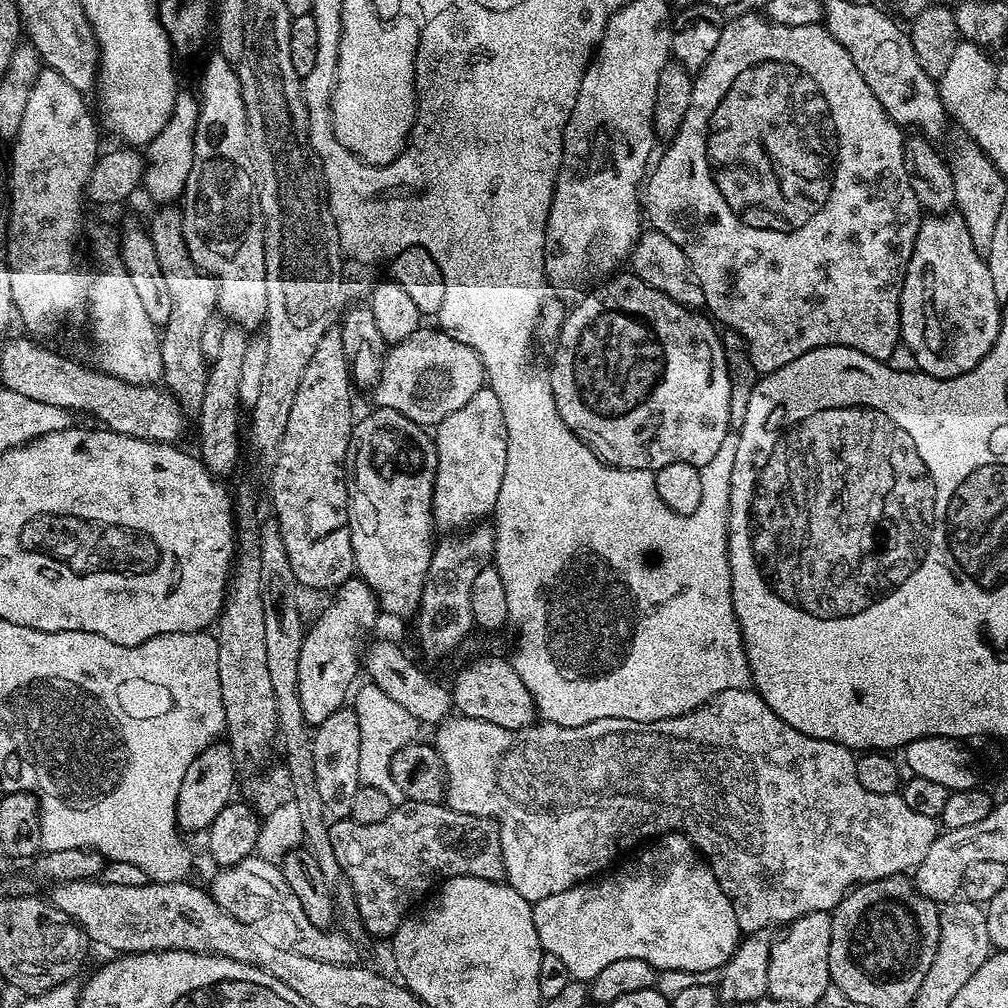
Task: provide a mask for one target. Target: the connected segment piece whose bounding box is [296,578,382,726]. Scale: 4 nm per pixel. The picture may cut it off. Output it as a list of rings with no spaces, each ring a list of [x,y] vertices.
[[[359,578],[342,582],[334,593],[336,593],[336,597],[325,606],[324,613],[313,624],[311,621],[310,627],[305,631],[302,648],[298,654],[296,689],[304,715],[304,723],[308,726],[326,722],[326,718],[330,718],[330,714],[334,714],[339,708],[345,707],[347,700],[344,699],[347,698],[348,691],[350,691],[349,696],[353,691],[352,683],[356,680],[356,671],[359,673],[362,668],[362,660],[359,655],[348,656],[348,640],[362,639],[364,632],[370,631],[375,626],[376,615],[381,615],[382,612],[376,595],[372,592],[372,587]]]

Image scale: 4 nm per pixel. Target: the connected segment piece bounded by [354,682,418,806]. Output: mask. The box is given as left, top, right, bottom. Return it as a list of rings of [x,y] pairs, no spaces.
[[[365,683],[360,693],[355,693],[356,721],[360,727],[360,753],[358,754],[358,774],[363,786],[374,786],[374,790],[382,790],[386,798],[390,798],[393,806],[405,803],[405,796],[391,777],[391,758],[396,751],[417,739],[418,722],[394,698],[386,698],[382,690],[374,683]]]

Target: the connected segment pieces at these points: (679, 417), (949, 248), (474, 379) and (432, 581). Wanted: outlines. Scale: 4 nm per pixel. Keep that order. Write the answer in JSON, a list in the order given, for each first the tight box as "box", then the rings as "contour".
[{"box":[548,274,730,470],"contour":[[[627,274],[616,276],[605,282],[601,288],[596,288],[576,309],[569,311],[560,327],[560,334],[555,341],[556,353],[552,356],[552,368],[548,372],[548,381],[552,387],[552,397],[556,403],[562,422],[582,443],[588,445],[605,464],[613,468],[642,468],[659,470],[674,462],[686,462],[694,467],[703,469],[718,449],[722,446],[722,438],[729,432],[730,422],[730,374],[726,370],[724,347],[720,341],[721,333],[716,332],[717,325],[707,315],[672,301],[666,294],[647,285],[642,278]]]},{"box":[900,210,1001,380],"contour":[[[952,210],[925,215],[920,222],[900,291],[900,339],[903,347],[914,354],[917,369],[940,380],[949,380],[974,370],[974,366],[986,358],[1000,333],[1000,300],[1001,293],[994,290],[994,281],[990,279],[987,259],[974,250],[970,230],[966,230],[963,217]]]},{"box":[375,327,486,426],"contour":[[[421,327],[410,338],[391,345],[375,385],[375,403],[379,407],[394,410],[421,426],[442,423],[454,410],[462,410],[486,384],[480,355],[470,346],[450,338],[450,334],[432,328]]]},{"box":[416,522,496,660],"contour":[[[484,522],[477,523],[475,526],[461,531],[459,535],[457,535],[460,536],[457,538],[457,540],[444,540],[441,542],[441,544],[439,541],[439,543],[433,547],[432,561],[428,567],[428,573],[424,576],[424,589],[422,590],[422,598],[420,599],[420,610],[418,613],[418,621],[420,620],[420,625],[418,625],[416,628],[417,634],[420,635],[420,648],[432,660],[440,660],[443,658],[443,656],[450,655],[451,652],[454,651],[455,648],[467,638],[468,631],[473,631],[474,625],[472,623],[472,611],[470,610],[470,594],[474,587],[474,578],[478,578],[478,570],[489,567],[489,565],[493,563],[494,553],[496,551],[496,533],[491,527],[489,527],[489,525],[488,528],[486,525],[487,523]]]}]

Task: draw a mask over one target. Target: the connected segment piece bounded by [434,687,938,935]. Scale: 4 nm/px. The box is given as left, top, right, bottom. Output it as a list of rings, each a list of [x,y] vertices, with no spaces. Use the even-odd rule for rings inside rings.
[[[751,687],[722,690],[722,694],[713,696],[695,712],[685,712],[682,716],[671,716],[669,720],[659,722],[626,718],[598,718],[598,722],[586,722],[586,726],[558,726],[537,722],[530,728],[511,732],[506,730],[506,726],[494,726],[494,722],[482,722],[478,718],[456,714],[439,725],[435,732],[434,747],[445,768],[448,807],[471,816],[491,816],[499,824],[506,882],[511,888],[518,890],[522,898],[533,902],[550,898],[550,894],[562,894],[562,890],[570,890],[576,884],[591,881],[601,875],[599,872],[603,868],[611,869],[611,864],[620,852],[620,832],[628,840],[647,841],[673,831],[676,825],[703,853],[709,868],[718,878],[718,884],[734,906],[741,933],[751,935],[767,931],[772,924],[789,924],[808,913],[835,909],[849,890],[865,880],[881,880],[887,876],[911,873],[925,858],[938,833],[937,817],[910,810],[903,795],[870,794],[870,790],[865,790],[856,777],[856,756],[853,749],[838,742],[810,738],[802,734],[800,729],[782,722],[782,718],[778,718],[778,714],[774,714],[774,710],[770,710],[770,706],[766,706],[764,699]]]

